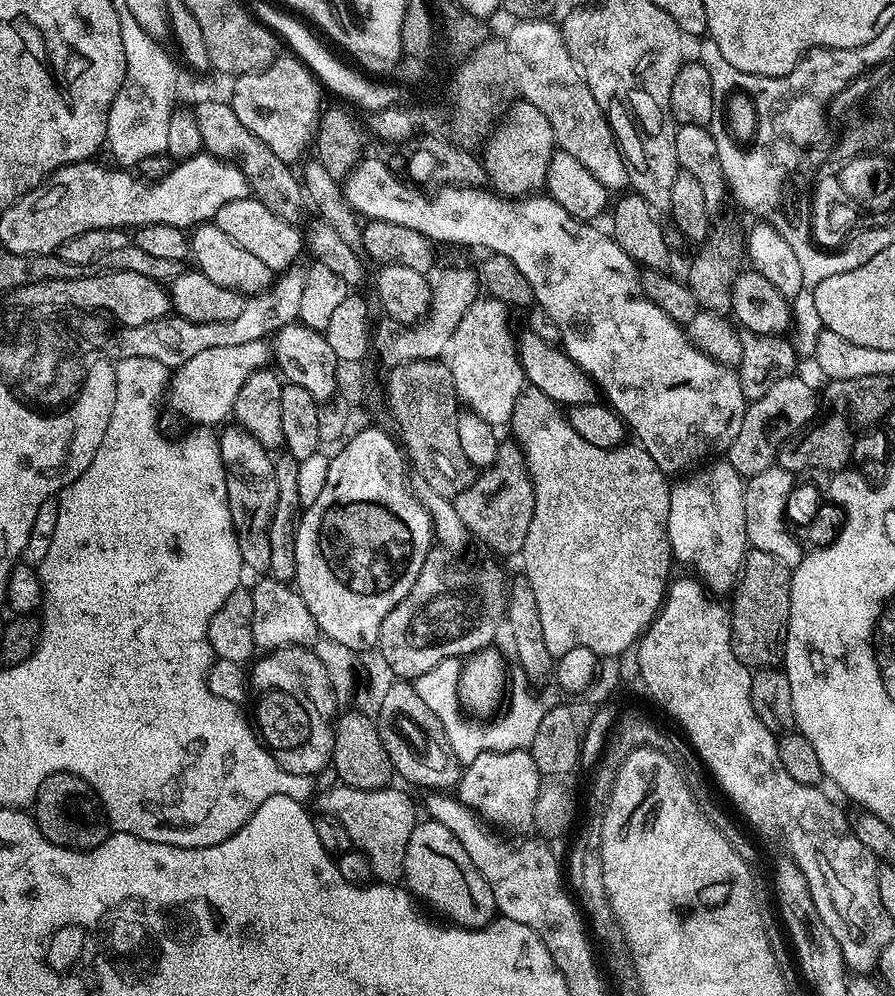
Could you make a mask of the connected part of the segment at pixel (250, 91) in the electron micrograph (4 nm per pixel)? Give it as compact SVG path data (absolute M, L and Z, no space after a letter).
M281 54L270 66L237 76L231 84L230 103L234 114L238 114L238 122L242 122L242 126L246 126L254 138L266 142L266 146L270 146L278 158L289 162L299 161L304 147L313 143L322 111L322 85L303 61L293 54Z

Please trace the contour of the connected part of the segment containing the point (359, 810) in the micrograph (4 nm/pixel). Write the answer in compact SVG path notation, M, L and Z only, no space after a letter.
M342 783L320 796L320 808L328 816L333 816L344 827L344 832L353 840L355 847L367 854L372 863L373 877L381 884L399 885L404 879L406 862L406 842L418 822L416 808L412 800L396 786L358 790Z

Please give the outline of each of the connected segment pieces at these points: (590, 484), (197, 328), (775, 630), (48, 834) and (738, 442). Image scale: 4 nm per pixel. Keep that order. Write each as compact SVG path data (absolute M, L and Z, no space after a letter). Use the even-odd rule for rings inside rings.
M531 386L525 387L514 402L510 421L511 428L513 432L511 435L524 451L528 472L532 476L532 485L534 485L534 498L536 499L534 518L530 518L530 534L526 534L526 546L522 553L522 559L524 559L522 575L527 578L530 590L534 590L534 598L538 601L538 618L542 618L542 638L546 638L546 650L550 650L550 654L554 658L559 658L575 647L592 650L598 658L604 658L604 656L616 658L627 653L639 641L644 629L651 624L656 613L660 611L660 605L664 603L666 589L670 583L668 571L674 568L672 547L668 541L668 511L672 493L669 477L656 465L654 458L650 458L650 454L645 448L639 446L603 448L586 442L586 438L582 438L582 434L578 434L578 430L574 430L565 409L550 398L546 398L546 394L542 394L542 390Z
M300 266L285 268L273 279L271 287L249 295L242 306L242 314L238 318L230 318L228 322L190 322L175 314L169 315L163 322L153 322L141 329L140 334L150 337L150 348L146 354L155 360L163 359L170 370L181 368L194 354L202 350L210 350L213 346L242 346L242 342L258 342L271 337L282 326L297 323L302 306L302 289L306 287L307 271ZM164 340L164 353L160 353L160 343Z
M752 548L744 557L744 566L740 569L740 579L734 589L730 603L732 622L732 649L738 662L745 664L749 670L758 668L775 668L784 659L784 643L788 637L788 619L790 618L790 586L792 569L786 567L774 554Z
M55 772L38 786L34 801L34 819L42 834L52 844L73 848L76 852L90 852L110 834L108 816L96 791L82 778L69 772Z
M800 374L782 378L782 382L774 382L774 386L770 386L770 390L762 394L762 398L751 401L745 407L742 427L739 428L734 442L730 442L726 449L726 463L734 466L741 478L762 474L777 463L777 452L781 445L791 441L801 430L808 428L817 416L817 393L812 393L811 386L800 377Z

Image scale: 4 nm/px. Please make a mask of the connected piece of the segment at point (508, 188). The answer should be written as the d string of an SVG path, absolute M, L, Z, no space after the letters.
M513 103L482 156L483 166L488 171L488 184L496 187L493 189L505 198L527 198L539 193L545 187L551 158L557 151L554 130L546 114L533 104Z

